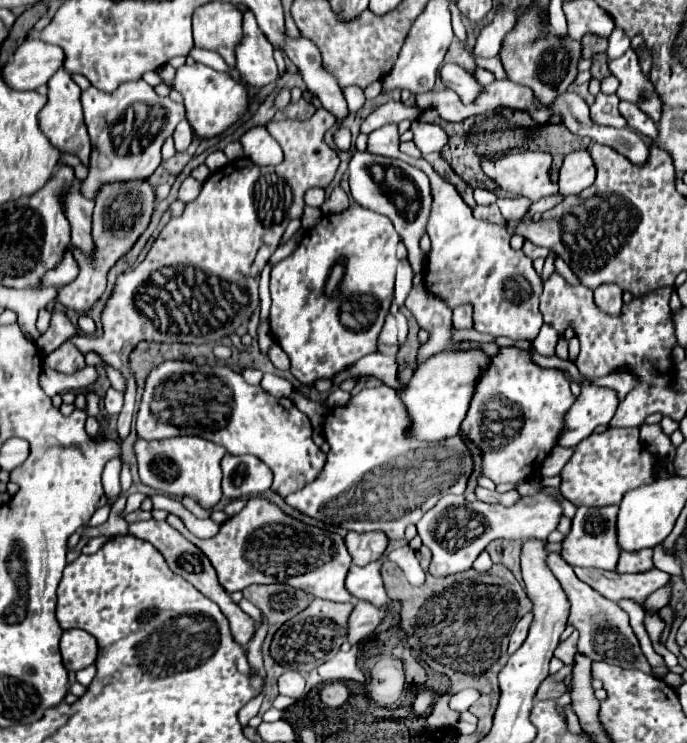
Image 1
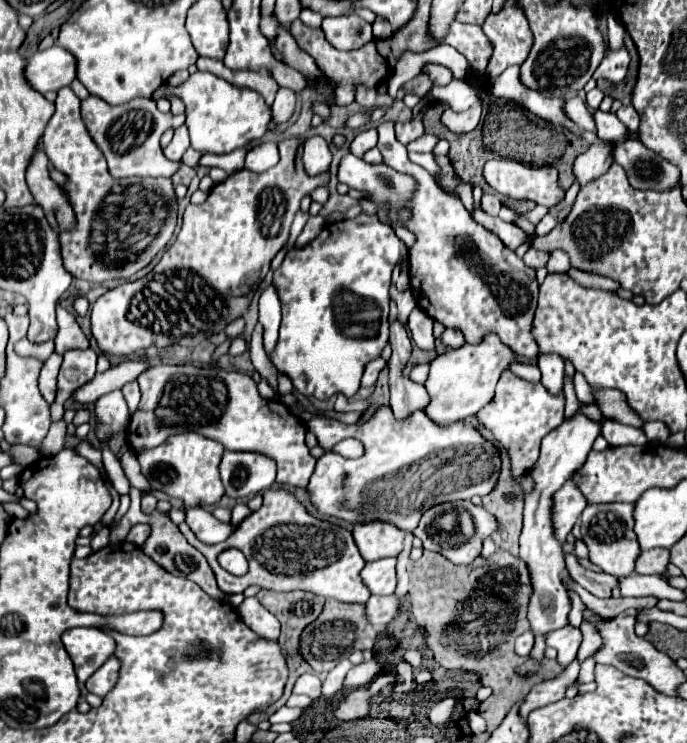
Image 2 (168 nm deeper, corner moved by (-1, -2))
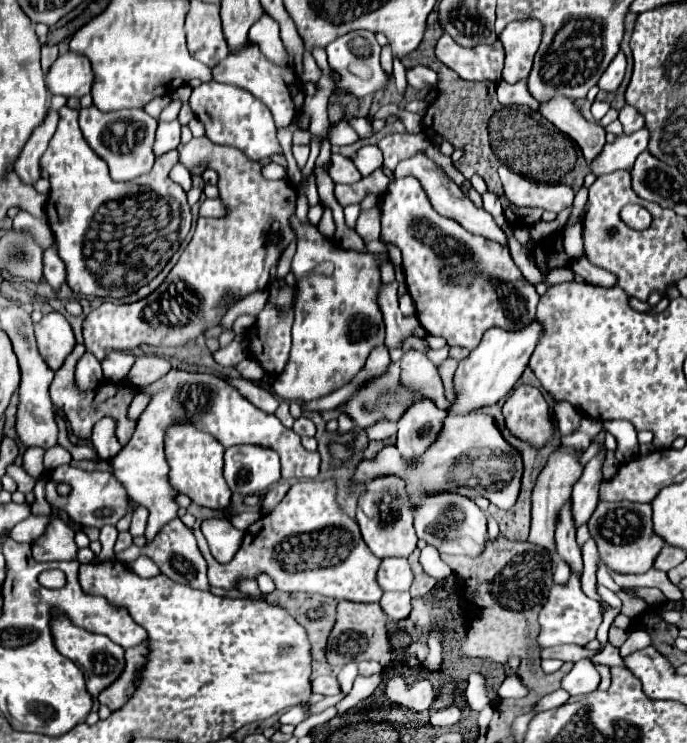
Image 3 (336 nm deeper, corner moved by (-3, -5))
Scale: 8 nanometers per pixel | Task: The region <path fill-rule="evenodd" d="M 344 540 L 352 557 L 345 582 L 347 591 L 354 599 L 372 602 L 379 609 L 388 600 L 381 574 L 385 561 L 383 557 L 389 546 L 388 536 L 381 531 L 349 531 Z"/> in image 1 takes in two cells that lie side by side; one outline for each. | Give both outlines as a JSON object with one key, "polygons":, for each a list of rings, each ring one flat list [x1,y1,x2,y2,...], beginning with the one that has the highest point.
{"polygons":[[[349,531,344,540,352,557,352,565,357,566,364,566,382,559,389,546,388,536,381,531,366,533]],[[384,559,364,566,352,565,346,576,345,586,354,599,372,602,377,609,384,606,388,595,381,574]]]}

